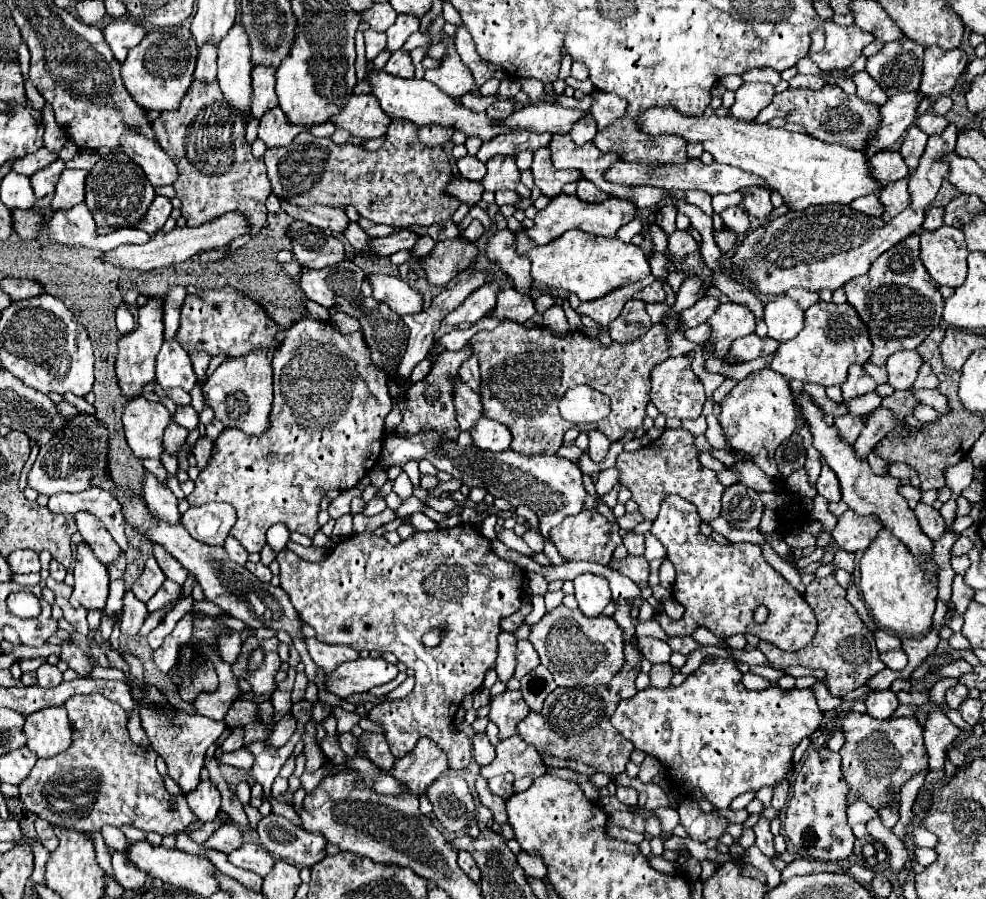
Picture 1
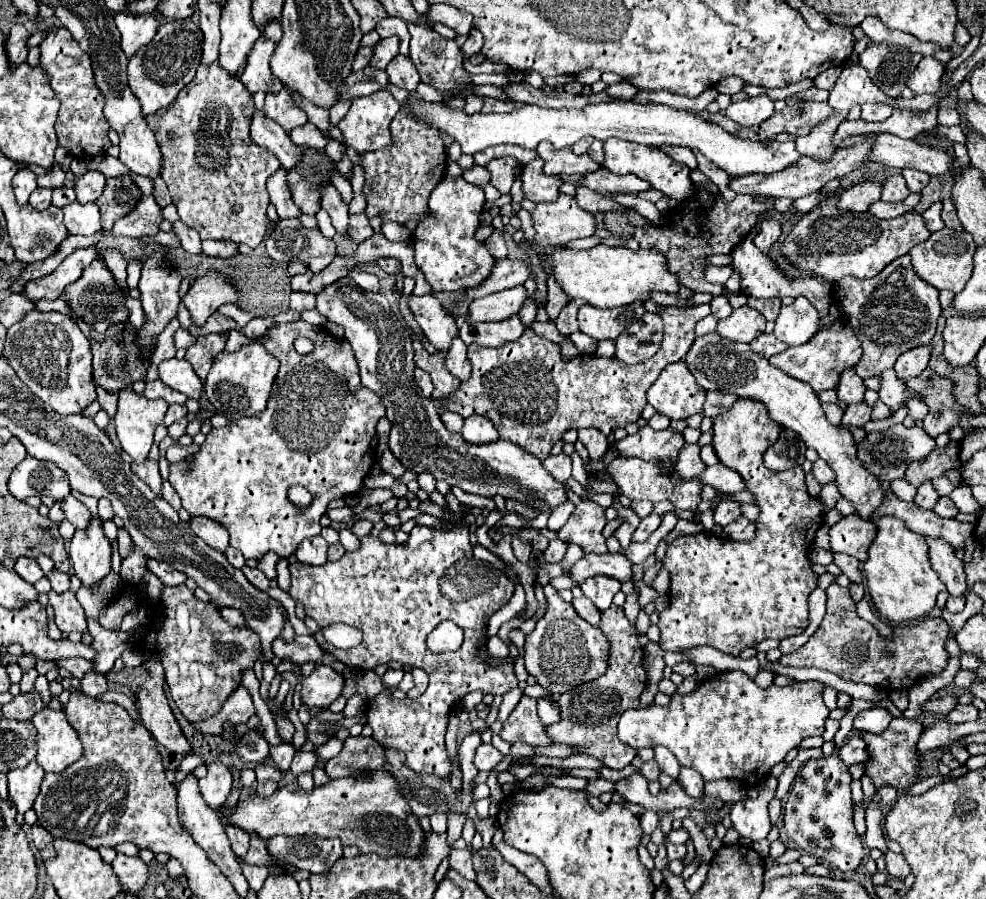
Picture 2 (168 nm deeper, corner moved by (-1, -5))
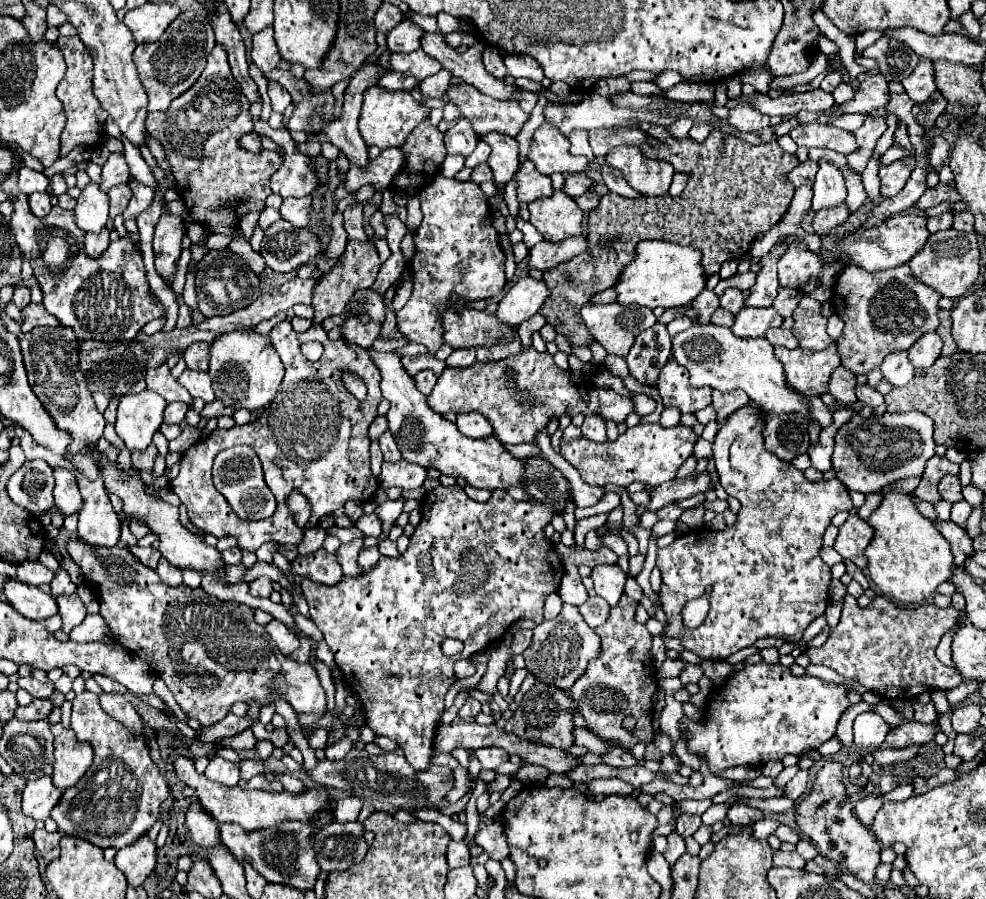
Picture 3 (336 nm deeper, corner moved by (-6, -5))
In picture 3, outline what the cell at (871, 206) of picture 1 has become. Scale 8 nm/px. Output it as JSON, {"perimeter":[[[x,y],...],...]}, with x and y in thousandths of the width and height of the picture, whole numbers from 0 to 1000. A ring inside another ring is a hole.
{"perimeter":[[[951,202],[951,207],[947,207],[947,209],[943,209],[943,211],[937,214],[937,218],[929,225],[927,231],[941,234],[941,231],[951,229],[955,225],[966,225],[968,227],[968,225],[974,225],[974,222],[976,222],[976,218],[972,216],[972,211],[968,207],[957,205],[957,202]]]}

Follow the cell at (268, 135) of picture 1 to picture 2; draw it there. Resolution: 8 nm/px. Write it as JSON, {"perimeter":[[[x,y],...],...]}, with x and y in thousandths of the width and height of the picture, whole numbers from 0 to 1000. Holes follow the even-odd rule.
{"perimeter":[[[285,100],[283,105],[271,105],[267,125],[273,133],[281,136],[291,149],[295,149],[297,142],[303,142],[303,140],[313,136],[311,127],[305,120],[295,120],[295,116],[291,116],[291,102],[289,100]]]}

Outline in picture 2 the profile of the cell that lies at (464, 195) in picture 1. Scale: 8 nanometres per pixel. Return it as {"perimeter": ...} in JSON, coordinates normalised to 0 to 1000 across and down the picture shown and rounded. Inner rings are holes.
{"perimeter":[[[451,196],[435,218],[437,240],[423,249],[419,260],[421,294],[431,305],[431,311],[439,323],[472,323],[488,316],[502,289],[492,276],[492,271],[482,267],[482,254],[486,251],[486,240],[492,229],[490,209],[474,205],[468,196]]]}

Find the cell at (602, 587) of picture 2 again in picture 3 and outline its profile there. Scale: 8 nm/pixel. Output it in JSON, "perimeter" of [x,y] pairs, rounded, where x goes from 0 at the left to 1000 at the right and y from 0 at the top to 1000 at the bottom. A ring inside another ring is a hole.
{"perimeter":[[[609,627],[600,632],[600,645],[604,661],[611,663],[619,674],[623,674],[633,659],[635,638],[627,627]]]}

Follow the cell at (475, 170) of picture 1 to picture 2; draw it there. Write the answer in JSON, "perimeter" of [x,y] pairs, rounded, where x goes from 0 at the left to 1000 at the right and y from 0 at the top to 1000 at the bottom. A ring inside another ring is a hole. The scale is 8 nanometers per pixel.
{"perimeter":[[[480,182],[476,189],[470,191],[470,200],[474,200],[476,205],[482,205],[482,207],[492,207],[492,205],[496,205],[496,191],[492,185]]]}

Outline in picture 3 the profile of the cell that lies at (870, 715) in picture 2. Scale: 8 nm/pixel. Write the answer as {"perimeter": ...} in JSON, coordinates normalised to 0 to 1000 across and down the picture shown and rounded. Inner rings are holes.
{"perimeter":[[[888,792],[872,794],[866,801],[866,828],[876,836],[888,836],[897,828],[901,812],[903,808],[892,794]]]}

